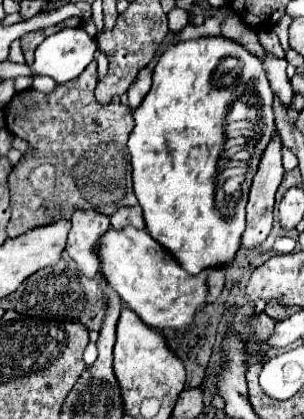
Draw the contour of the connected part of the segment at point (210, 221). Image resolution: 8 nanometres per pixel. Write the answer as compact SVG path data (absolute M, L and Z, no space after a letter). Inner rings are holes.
M221 35L179 41L159 55L153 69L153 85L133 111L133 117L135 127L127 147L133 163L133 187L143 209L147 231L155 241L167 247L191 275L197 275L205 267L229 265L241 247L241 233L245 231L249 181L256 174L265 145L275 133L273 91L263 61L251 55L241 43ZM227 57L235 59L233 69L223 67ZM233 85L235 89L249 85L255 93L261 93L264 127L251 155L252 169L245 174L237 211L223 215L215 203L215 177L217 159L227 140L225 127L229 105L233 103Z

